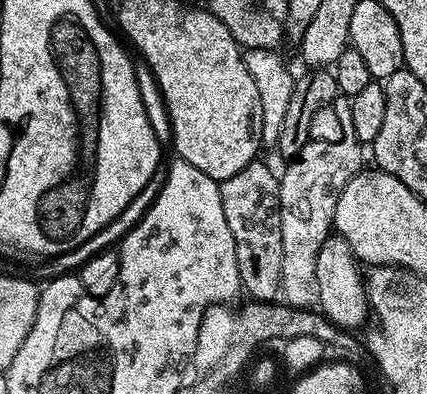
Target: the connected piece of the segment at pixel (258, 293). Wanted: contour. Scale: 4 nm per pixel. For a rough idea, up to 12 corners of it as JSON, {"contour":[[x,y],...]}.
{"contour":[[252,161],[220,182],[241,288],[276,302],[278,174]]}

